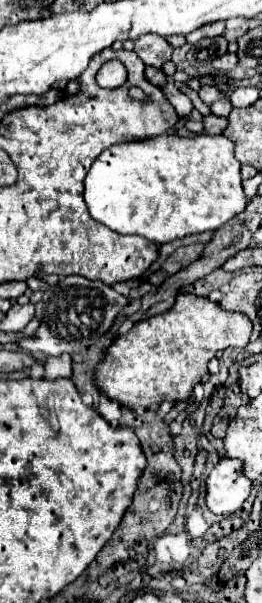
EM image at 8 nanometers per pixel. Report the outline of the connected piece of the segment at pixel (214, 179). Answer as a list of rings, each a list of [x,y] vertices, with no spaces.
[[[164,134],[138,142],[114,144],[92,164],[84,180],[84,200],[94,220],[118,234],[138,234],[154,244],[166,244],[190,234],[216,230],[246,208],[240,162],[234,158],[234,146],[226,136],[200,134],[196,138]]]

